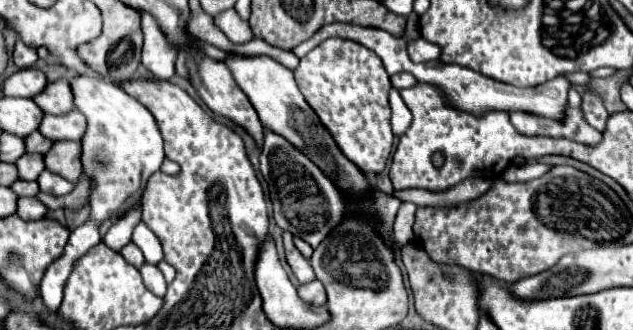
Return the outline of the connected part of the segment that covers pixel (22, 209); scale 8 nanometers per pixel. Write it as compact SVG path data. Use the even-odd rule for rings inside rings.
M19 198L17 200L17 216L23 220L41 220L47 214L47 208L37 198Z

